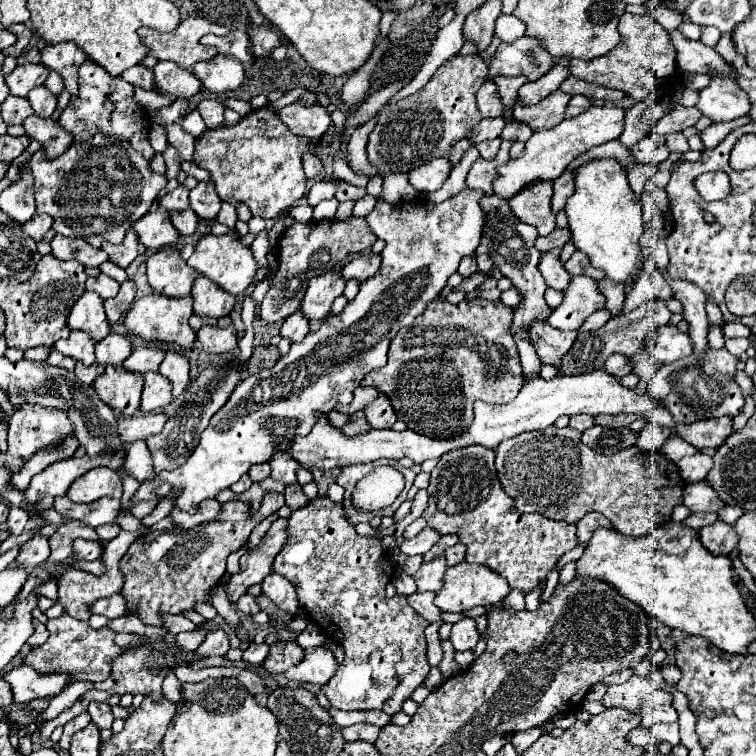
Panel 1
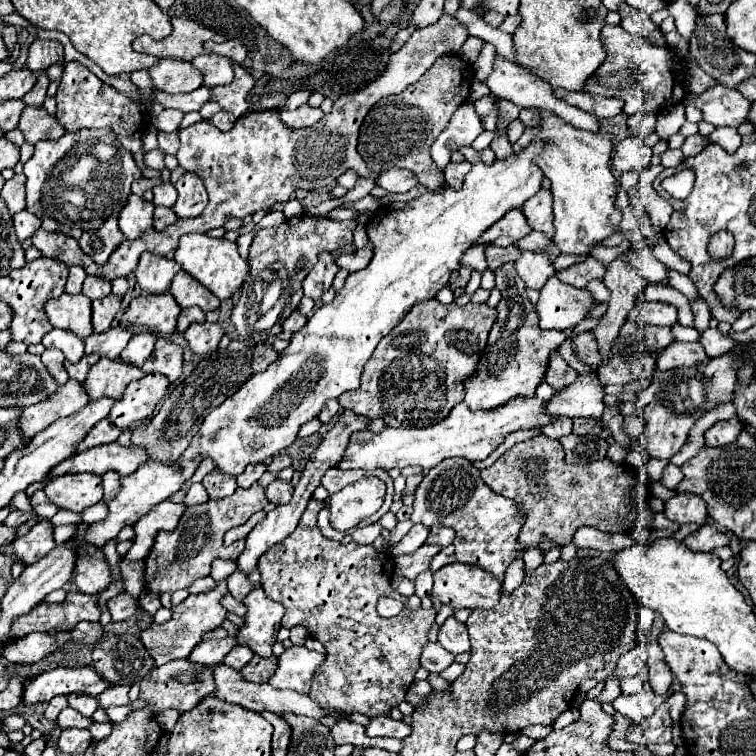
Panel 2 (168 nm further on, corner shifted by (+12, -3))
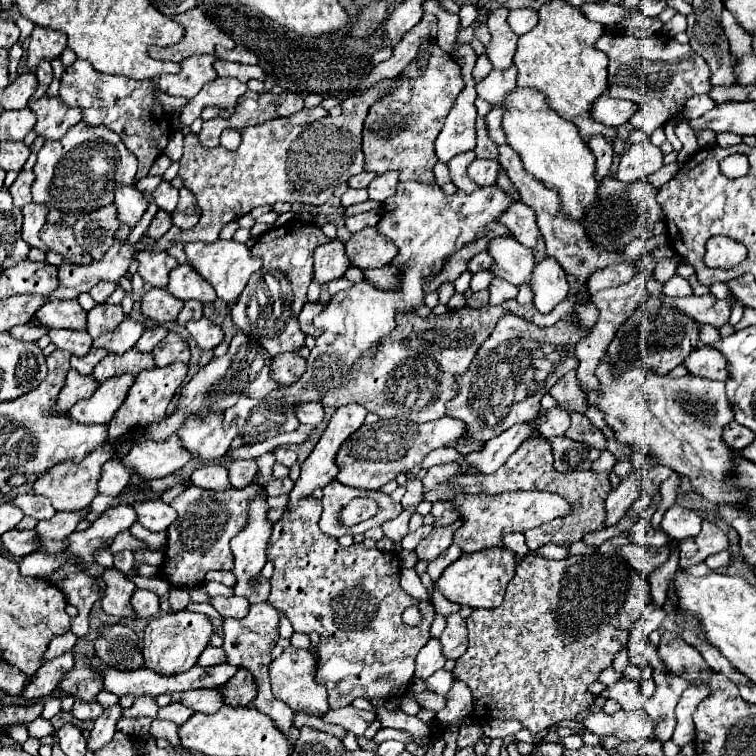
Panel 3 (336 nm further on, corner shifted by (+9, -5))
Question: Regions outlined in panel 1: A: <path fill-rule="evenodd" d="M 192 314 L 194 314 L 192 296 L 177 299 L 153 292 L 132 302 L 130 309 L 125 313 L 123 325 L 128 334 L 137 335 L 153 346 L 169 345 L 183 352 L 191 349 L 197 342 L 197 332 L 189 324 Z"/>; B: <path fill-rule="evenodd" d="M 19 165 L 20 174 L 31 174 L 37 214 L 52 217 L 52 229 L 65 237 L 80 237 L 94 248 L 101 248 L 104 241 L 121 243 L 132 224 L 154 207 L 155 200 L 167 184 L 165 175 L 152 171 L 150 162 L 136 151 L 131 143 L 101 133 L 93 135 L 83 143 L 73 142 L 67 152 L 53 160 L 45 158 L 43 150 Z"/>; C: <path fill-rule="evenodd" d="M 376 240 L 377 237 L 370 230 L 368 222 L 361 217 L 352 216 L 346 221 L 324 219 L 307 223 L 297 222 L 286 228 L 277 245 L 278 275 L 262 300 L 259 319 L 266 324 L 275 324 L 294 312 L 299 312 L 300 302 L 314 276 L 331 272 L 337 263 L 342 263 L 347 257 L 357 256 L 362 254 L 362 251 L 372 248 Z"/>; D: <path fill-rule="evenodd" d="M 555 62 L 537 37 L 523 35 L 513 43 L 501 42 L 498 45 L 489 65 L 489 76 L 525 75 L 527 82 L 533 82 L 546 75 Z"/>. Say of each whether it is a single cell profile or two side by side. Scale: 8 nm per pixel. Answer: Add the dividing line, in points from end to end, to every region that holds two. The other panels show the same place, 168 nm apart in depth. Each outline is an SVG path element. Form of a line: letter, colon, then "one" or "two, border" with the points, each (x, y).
A: one
B: one
C: one
D: one

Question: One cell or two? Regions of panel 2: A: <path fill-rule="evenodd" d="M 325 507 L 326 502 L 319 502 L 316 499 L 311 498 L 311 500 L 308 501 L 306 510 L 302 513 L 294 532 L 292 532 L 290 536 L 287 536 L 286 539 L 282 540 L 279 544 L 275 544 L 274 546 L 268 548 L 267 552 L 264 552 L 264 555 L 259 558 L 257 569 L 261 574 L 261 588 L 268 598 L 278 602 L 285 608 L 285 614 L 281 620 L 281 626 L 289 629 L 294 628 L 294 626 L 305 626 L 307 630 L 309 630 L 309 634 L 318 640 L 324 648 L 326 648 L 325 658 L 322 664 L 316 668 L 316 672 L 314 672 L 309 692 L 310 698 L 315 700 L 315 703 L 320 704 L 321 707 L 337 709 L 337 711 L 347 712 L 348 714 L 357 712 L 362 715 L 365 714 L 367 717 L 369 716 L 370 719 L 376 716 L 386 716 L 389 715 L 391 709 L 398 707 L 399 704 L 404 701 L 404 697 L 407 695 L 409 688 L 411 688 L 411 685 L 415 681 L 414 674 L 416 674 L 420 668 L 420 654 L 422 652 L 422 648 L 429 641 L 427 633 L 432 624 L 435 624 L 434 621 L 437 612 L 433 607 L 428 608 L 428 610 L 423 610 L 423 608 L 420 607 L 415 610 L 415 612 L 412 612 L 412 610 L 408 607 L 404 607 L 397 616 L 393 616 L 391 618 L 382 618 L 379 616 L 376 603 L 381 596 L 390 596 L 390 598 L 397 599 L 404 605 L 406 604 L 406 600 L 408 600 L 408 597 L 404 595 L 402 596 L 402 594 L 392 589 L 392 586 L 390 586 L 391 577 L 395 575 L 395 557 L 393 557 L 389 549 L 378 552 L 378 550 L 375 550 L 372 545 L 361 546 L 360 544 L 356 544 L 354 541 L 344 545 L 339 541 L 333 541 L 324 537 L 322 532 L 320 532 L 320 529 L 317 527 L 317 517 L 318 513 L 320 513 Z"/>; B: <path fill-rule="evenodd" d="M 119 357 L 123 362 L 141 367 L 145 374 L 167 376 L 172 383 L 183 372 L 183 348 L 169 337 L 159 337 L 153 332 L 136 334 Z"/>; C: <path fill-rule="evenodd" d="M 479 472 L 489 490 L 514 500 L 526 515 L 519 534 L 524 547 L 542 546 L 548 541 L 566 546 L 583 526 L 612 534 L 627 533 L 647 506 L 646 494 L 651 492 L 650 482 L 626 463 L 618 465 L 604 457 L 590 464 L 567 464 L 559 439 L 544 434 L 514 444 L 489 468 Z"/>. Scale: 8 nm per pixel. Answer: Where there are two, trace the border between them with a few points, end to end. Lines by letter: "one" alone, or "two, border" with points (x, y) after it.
A: one
B: two, border (158, 336), (151, 354), (141, 367)
C: one

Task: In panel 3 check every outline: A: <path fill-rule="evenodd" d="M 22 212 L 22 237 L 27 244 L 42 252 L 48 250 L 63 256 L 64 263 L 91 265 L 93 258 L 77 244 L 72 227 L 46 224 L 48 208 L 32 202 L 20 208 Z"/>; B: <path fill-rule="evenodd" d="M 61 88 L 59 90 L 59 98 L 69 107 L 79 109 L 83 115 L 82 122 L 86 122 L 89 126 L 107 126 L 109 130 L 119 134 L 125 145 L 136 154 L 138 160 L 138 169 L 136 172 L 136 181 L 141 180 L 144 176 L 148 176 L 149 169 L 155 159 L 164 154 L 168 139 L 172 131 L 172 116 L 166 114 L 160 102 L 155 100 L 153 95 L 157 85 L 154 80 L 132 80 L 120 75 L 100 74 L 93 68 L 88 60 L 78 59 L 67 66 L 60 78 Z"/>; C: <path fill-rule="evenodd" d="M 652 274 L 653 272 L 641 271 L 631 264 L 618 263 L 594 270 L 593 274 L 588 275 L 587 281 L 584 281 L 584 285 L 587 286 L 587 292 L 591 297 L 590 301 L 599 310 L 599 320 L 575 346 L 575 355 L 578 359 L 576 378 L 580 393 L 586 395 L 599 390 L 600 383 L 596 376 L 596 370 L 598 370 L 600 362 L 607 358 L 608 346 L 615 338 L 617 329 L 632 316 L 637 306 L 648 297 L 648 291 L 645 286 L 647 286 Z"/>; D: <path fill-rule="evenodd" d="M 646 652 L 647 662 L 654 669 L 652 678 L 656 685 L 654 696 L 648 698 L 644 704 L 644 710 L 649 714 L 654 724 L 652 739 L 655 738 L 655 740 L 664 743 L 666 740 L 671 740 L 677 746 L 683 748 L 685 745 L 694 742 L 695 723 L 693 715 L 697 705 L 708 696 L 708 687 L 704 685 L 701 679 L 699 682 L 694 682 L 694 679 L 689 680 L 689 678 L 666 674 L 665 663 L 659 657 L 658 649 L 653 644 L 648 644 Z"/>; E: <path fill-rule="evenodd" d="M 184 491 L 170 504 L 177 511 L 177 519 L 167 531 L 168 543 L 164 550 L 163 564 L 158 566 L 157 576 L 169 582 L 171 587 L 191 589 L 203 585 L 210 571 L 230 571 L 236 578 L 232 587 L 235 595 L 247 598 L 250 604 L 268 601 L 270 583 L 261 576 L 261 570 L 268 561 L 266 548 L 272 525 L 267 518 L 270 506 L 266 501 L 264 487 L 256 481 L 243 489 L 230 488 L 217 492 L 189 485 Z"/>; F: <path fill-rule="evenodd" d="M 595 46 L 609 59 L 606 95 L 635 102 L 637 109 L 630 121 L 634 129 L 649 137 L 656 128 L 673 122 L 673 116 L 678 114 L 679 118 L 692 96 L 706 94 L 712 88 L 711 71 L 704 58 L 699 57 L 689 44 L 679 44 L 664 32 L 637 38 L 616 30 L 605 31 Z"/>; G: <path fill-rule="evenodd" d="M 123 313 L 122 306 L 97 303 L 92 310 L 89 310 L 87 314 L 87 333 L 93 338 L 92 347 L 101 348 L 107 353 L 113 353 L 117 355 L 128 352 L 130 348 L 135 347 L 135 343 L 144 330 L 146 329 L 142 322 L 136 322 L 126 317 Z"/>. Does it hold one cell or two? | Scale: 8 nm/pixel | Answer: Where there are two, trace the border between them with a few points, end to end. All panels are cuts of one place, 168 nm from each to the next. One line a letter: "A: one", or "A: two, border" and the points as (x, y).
A: two, border (46, 224), (39, 231), (39, 238), (48, 249)
B: one
C: two, border (637, 268), (635, 273), (623, 283), (599, 289), (590, 295)
D: two, border (691, 680), (676, 704), (675, 726), (670, 737), (671, 739)
E: two, border (264, 496), (257, 495), (251, 501), (246, 525), (229, 542), (233, 556), (231, 570)
F: one
G: two, border (126, 318), (113, 329), (93, 339)

